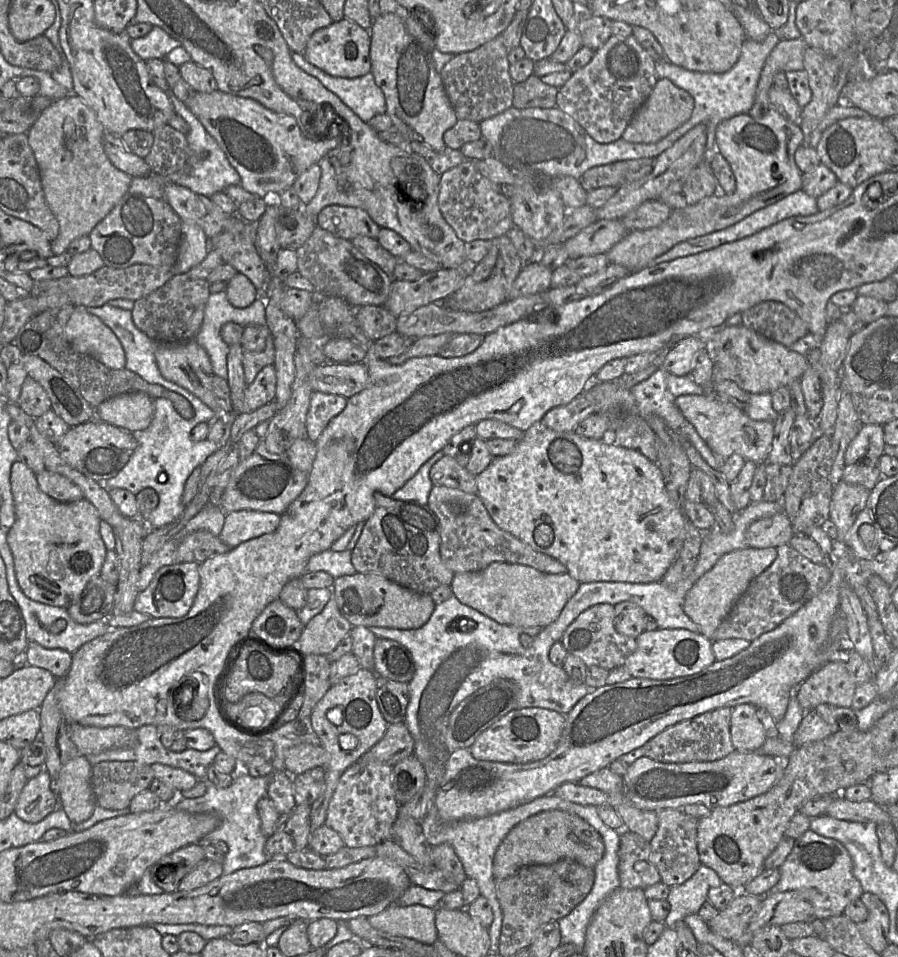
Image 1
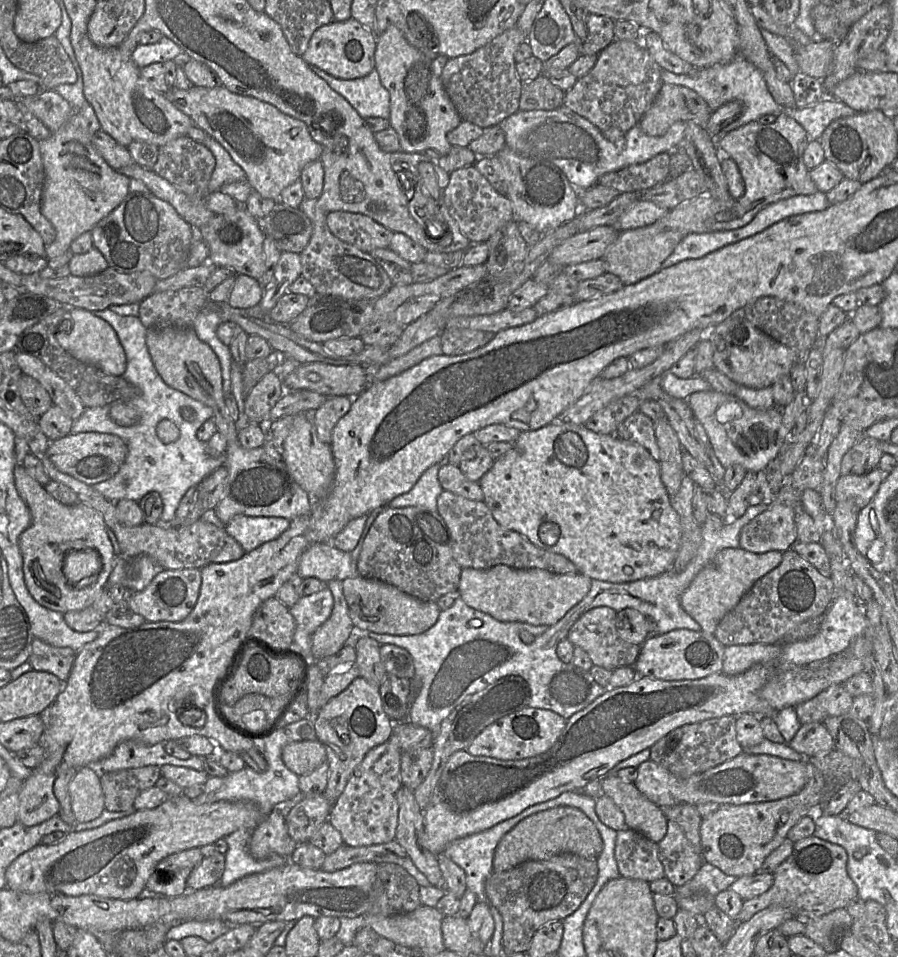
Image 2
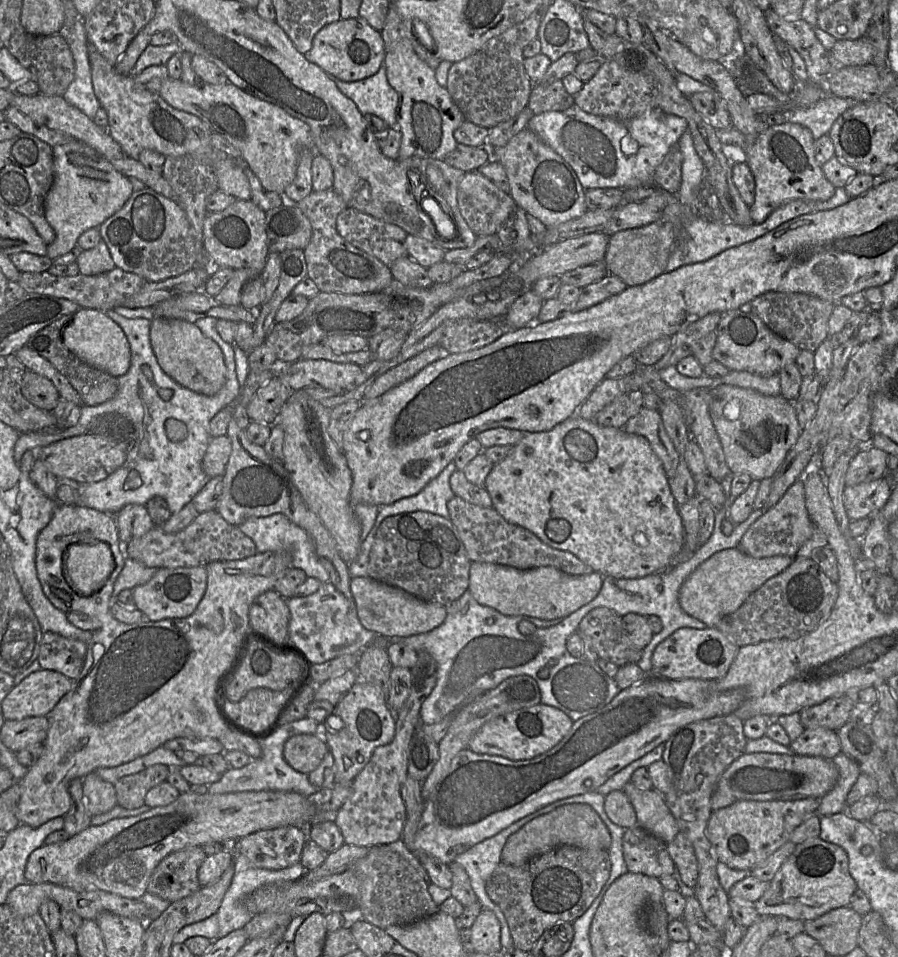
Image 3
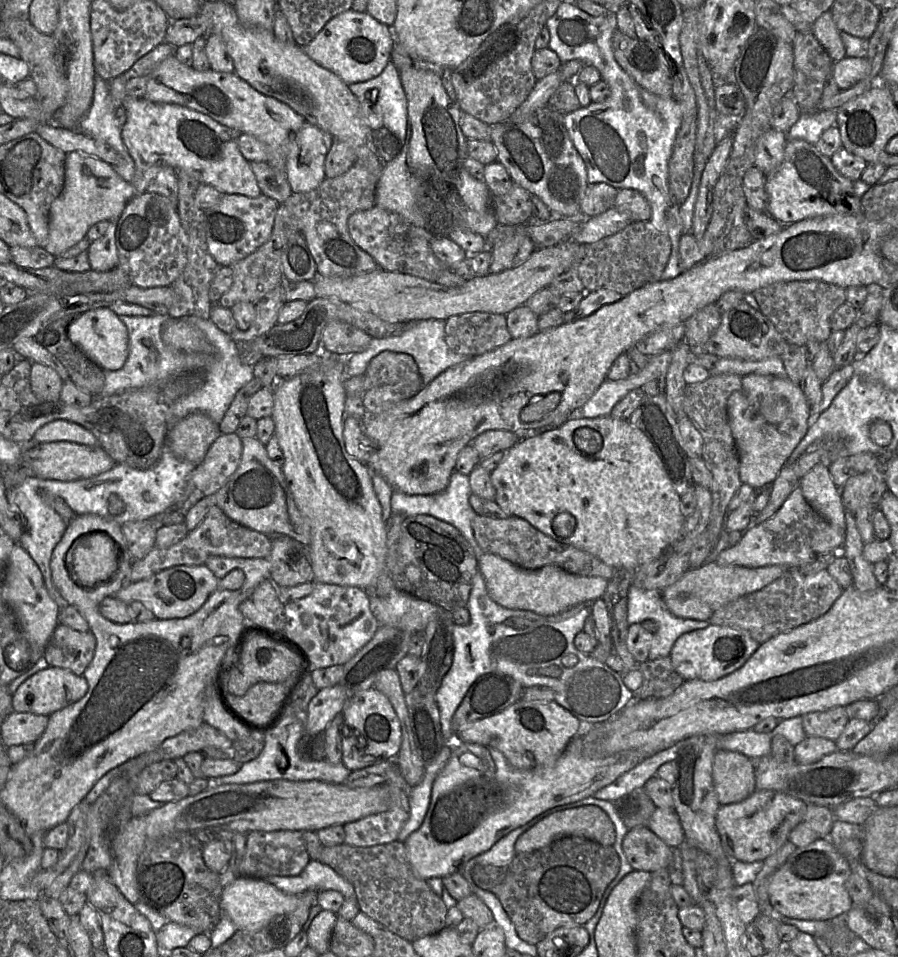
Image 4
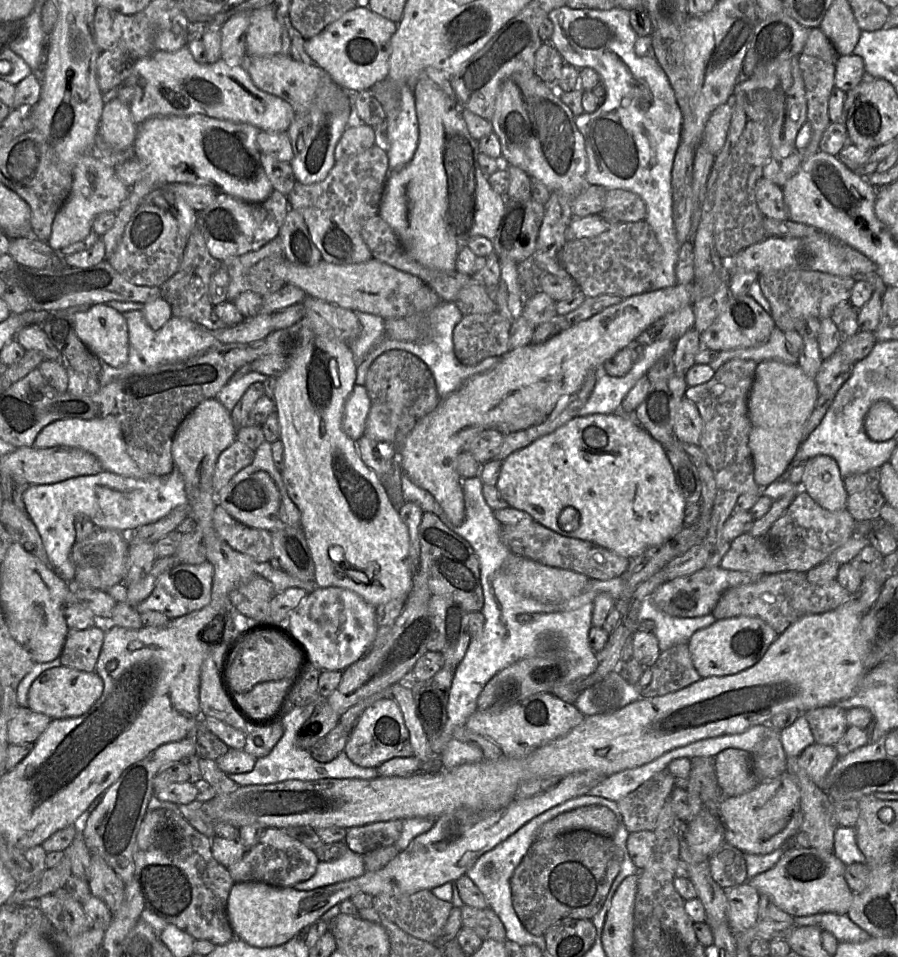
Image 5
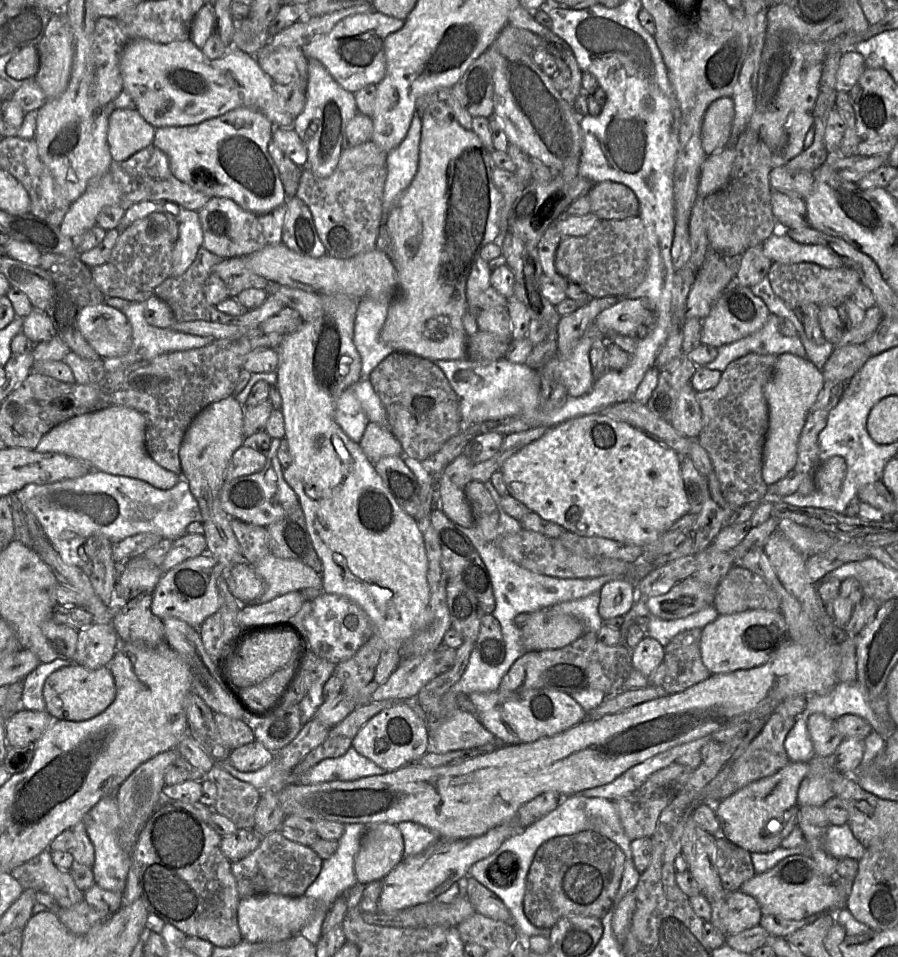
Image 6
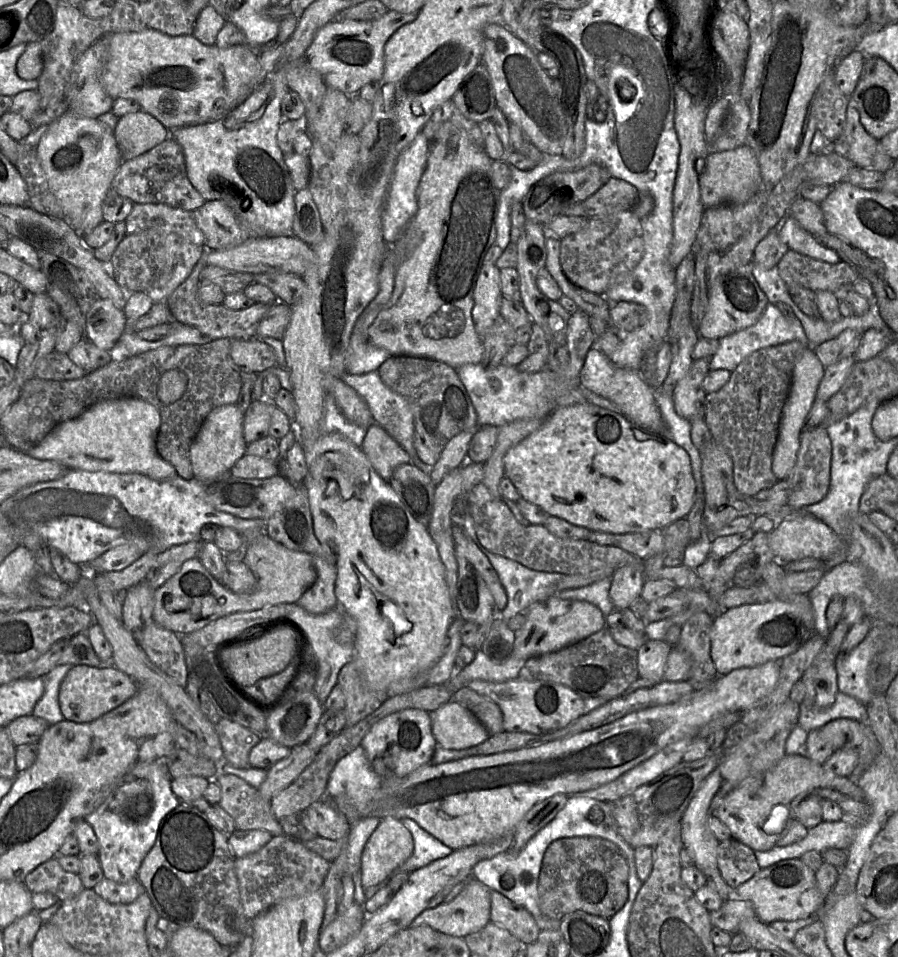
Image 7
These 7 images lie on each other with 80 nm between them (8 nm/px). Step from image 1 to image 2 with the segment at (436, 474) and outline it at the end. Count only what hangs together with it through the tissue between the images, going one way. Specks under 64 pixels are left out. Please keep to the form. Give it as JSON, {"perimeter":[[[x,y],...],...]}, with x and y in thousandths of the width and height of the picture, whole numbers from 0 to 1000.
{"perimeter":[[[493,486],[488,493],[488,502],[494,512],[527,524],[539,524],[539,516],[532,504],[523,503],[511,487]]]}

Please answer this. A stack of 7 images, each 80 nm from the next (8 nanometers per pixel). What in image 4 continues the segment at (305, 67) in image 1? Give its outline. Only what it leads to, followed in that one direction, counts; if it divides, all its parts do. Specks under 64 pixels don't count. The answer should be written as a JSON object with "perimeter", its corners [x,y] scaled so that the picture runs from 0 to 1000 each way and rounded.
{"perimeter":[[[433,65],[421,79],[388,91],[400,107],[412,106],[422,112],[428,133],[449,150],[454,136],[453,102],[444,72]]]}

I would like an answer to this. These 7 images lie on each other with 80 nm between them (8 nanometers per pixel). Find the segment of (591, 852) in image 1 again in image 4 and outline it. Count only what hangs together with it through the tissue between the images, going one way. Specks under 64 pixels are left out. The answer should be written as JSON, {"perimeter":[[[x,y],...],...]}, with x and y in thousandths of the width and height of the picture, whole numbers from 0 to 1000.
{"perimeter":[[[651,841],[631,844],[612,851],[578,874],[573,881],[576,893],[590,891],[614,883],[618,878],[630,874],[648,874],[671,884],[682,884],[685,879],[685,863],[668,843]]]}

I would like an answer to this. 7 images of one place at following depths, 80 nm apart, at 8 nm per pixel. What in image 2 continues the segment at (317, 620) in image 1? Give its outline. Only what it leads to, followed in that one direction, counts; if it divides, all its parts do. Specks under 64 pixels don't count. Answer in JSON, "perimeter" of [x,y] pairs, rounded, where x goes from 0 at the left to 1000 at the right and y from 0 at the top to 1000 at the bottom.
{"perimeter":[[[369,606],[364,613],[370,619],[372,632],[366,646],[347,664],[345,688],[351,691],[376,681],[395,656],[382,622],[381,607]]]}

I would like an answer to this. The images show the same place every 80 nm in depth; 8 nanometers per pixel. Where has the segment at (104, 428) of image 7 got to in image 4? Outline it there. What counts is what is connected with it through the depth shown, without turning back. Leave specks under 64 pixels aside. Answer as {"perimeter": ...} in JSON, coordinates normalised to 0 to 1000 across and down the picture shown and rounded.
{"perimeter":[[[73,439],[58,440],[38,454],[38,461],[41,464],[76,461],[97,466],[109,466],[107,456],[92,445]]]}

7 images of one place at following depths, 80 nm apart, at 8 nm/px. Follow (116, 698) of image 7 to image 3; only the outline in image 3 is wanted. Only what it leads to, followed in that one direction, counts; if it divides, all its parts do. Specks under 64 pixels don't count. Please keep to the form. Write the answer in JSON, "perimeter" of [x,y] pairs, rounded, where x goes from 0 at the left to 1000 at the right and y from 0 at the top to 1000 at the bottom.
{"perimeter":[[[45,699],[17,715],[2,734],[6,752],[52,748],[82,718],[84,711],[59,700]]]}

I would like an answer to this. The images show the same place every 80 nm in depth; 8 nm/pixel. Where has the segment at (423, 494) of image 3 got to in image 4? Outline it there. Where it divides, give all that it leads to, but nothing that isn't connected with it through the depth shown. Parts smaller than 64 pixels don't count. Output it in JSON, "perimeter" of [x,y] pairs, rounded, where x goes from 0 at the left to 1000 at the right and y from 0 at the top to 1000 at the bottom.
{"perimeter":[[[507,491],[501,498],[498,510],[490,515],[479,517],[454,517],[445,513],[438,513],[435,519],[435,534],[437,537],[440,538],[479,538],[504,549],[524,569],[531,584],[533,584],[539,578],[533,573],[526,553],[526,543],[530,536],[522,525],[524,516],[526,512],[522,498]]]}

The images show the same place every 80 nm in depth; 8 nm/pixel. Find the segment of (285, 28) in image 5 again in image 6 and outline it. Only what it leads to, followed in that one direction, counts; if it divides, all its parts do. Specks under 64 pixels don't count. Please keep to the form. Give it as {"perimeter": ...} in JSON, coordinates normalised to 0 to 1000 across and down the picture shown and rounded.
{"perimeter":[[[297,45],[283,59],[305,87],[341,95],[343,64],[334,50],[308,50]]]}

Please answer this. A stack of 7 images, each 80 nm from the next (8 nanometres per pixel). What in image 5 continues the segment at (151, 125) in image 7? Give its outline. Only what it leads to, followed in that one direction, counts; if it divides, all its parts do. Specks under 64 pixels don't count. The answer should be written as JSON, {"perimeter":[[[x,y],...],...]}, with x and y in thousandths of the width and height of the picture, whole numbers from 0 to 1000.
{"perimeter":[[[127,102],[117,109],[110,130],[110,141],[117,152],[128,158],[146,157],[154,132],[145,112]]]}

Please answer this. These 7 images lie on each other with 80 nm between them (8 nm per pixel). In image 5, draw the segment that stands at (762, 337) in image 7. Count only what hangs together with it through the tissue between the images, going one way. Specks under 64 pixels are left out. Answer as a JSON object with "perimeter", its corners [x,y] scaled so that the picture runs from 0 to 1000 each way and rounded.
{"perimeter":[[[864,341],[860,345],[856,354],[850,359],[804,367],[801,369],[800,374],[790,381],[798,388],[807,379],[817,375],[839,376],[843,379],[864,376],[875,380],[888,380],[890,373],[884,373],[879,369],[875,363],[874,348]]]}

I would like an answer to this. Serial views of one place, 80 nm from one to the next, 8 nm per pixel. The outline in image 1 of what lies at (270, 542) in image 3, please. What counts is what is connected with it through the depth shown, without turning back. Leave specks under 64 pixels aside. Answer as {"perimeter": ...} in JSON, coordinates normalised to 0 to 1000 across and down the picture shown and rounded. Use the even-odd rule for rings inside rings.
{"perimeter":[[[266,533],[251,537],[245,564],[257,573],[294,558],[304,557],[312,548],[312,538],[302,535]],[[365,574],[349,580],[342,588],[341,597],[361,597],[372,605],[398,599],[391,587],[391,576],[388,574],[379,577]]]}

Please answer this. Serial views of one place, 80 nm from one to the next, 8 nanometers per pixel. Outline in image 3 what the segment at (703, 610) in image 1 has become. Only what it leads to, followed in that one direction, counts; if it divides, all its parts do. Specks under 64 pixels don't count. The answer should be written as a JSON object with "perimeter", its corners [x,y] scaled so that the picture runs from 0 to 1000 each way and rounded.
{"perimeter":[[[811,573],[795,578],[775,594],[759,610],[755,627],[768,644],[797,655],[801,649],[814,642],[854,606],[873,597],[883,586],[882,581],[839,583],[822,573]]]}

